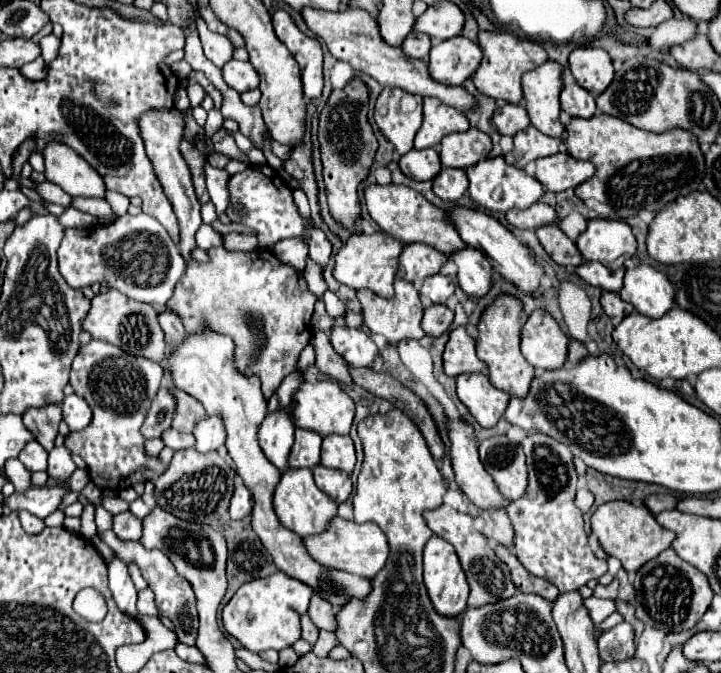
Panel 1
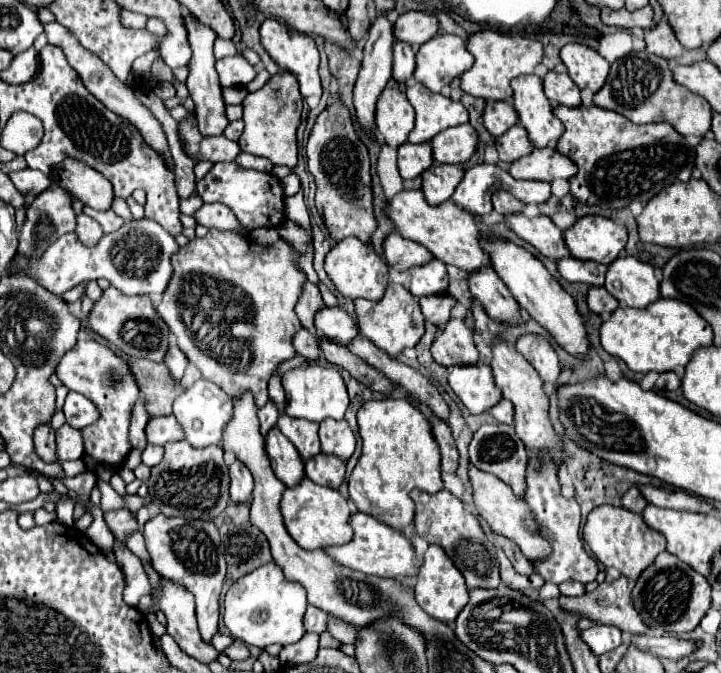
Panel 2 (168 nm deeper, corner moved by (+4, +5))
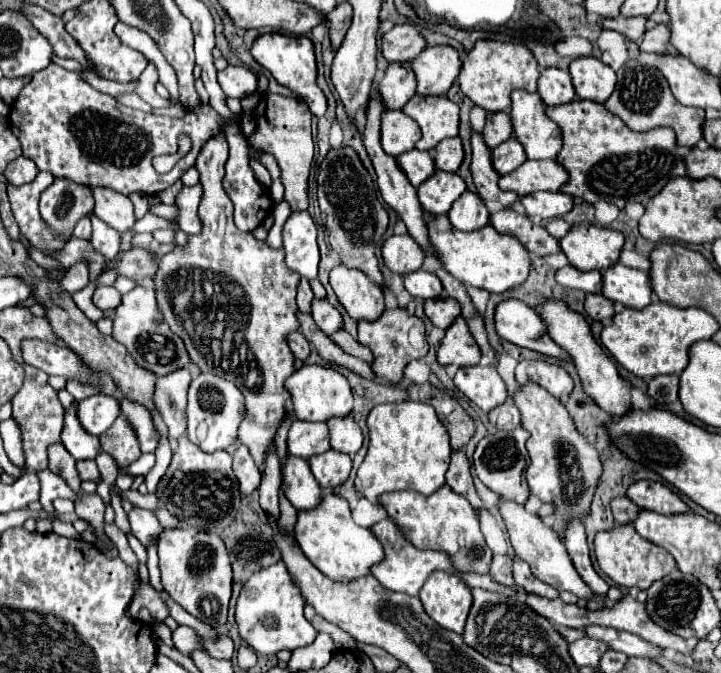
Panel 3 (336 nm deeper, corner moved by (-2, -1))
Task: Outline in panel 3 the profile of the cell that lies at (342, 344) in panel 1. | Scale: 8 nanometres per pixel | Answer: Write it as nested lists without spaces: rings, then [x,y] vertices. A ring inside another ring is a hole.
[[[319,299],[313,301],[311,317],[313,317],[313,321],[317,323],[317,327],[319,327],[325,335],[329,335],[329,337],[343,329],[343,317],[341,317],[341,313],[339,313],[329,301],[325,301],[325,299],[323,299],[323,301],[319,301]]]

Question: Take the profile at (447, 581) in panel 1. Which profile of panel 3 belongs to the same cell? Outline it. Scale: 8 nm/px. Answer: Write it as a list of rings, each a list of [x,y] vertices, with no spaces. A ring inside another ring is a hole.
[[[433,571],[421,587],[419,599],[427,615],[437,625],[455,633],[463,633],[473,595],[459,575],[449,571]]]

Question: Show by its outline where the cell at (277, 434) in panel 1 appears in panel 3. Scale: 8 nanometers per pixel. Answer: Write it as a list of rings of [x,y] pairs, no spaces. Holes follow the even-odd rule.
[[[287,453],[283,465],[283,493],[295,509],[311,509],[319,505],[323,489],[315,483],[309,463],[303,457]]]

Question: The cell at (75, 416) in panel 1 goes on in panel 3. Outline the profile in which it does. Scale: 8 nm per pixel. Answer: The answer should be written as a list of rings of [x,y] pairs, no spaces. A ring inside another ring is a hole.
[[[93,395],[77,401],[77,417],[91,435],[103,435],[119,417],[119,403],[109,395]]]

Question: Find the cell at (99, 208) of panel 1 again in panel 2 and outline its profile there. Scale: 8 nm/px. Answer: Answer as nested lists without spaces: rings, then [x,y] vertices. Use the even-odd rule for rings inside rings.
[[[85,207],[83,213],[93,217],[103,227],[103,233],[113,233],[113,231],[117,231],[123,225],[123,219],[117,217],[113,211],[95,211],[91,207]]]

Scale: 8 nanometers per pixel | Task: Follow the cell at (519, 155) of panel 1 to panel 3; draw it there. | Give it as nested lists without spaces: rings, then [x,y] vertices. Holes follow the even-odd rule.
[[[511,137],[509,141],[497,145],[497,147],[491,151],[491,155],[493,155],[493,165],[495,165],[495,169],[497,169],[501,175],[515,171],[521,163],[527,161],[525,151],[523,151],[521,143],[515,141],[515,137]]]

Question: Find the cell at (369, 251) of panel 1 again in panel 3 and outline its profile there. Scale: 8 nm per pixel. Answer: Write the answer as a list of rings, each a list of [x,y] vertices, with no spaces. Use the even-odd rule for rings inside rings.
[[[337,265],[329,275],[329,283],[339,303],[353,319],[375,321],[385,311],[385,291],[363,271]]]

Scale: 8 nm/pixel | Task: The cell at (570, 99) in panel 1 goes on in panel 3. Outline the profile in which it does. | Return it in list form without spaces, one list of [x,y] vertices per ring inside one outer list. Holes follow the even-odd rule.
[[[543,69],[539,77],[537,93],[545,101],[545,105],[563,105],[571,103],[575,97],[575,87],[567,71],[561,69]]]

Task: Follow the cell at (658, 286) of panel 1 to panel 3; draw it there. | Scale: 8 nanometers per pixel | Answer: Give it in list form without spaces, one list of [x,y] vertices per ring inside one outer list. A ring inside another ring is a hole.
[[[615,263],[603,273],[603,295],[613,303],[631,309],[645,309],[651,303],[651,293],[649,271]]]

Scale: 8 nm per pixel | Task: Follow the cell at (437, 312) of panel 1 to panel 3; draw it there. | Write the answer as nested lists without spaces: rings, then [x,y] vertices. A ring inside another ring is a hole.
[[[451,297],[429,299],[425,301],[425,315],[435,327],[447,329],[461,315],[461,305]]]

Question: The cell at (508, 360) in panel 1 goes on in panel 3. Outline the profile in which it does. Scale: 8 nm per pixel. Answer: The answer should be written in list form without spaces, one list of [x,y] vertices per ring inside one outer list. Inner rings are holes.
[[[527,381],[523,387],[519,385],[519,389],[513,393],[513,403],[521,413],[521,427],[529,431],[527,451],[531,457],[531,465],[525,473],[527,483],[531,487],[531,493],[537,495],[543,503],[557,505],[557,521],[553,529],[557,531],[557,535],[563,535],[563,523],[573,517],[583,517],[583,511],[587,511],[591,503],[595,483],[601,475],[599,455],[575,431],[573,419],[569,417],[565,405],[549,391],[543,391],[543,387],[539,387],[537,383]]]

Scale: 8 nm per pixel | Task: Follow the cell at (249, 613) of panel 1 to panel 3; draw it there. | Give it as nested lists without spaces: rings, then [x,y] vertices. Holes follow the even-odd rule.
[[[283,561],[251,575],[251,579],[241,587],[241,593],[237,597],[235,607],[235,621],[239,627],[241,639],[257,653],[269,655],[277,653],[281,649],[297,649],[311,645],[315,641],[317,631],[303,615],[305,601],[301,597],[301,591],[291,581],[291,575],[287,573],[287,567]]]

